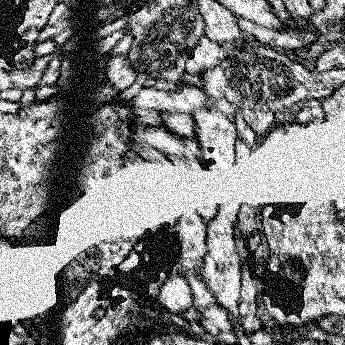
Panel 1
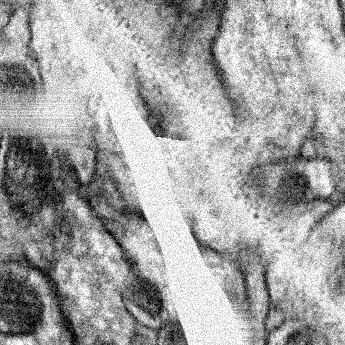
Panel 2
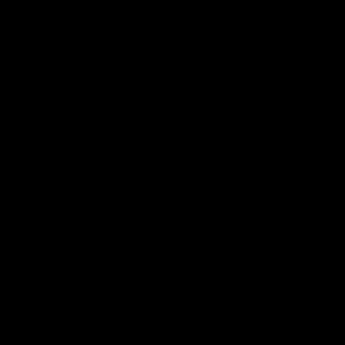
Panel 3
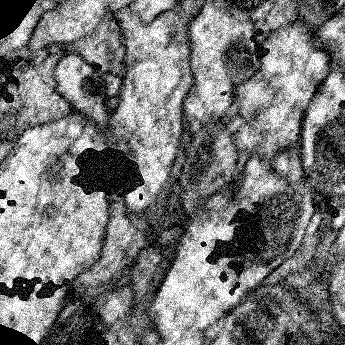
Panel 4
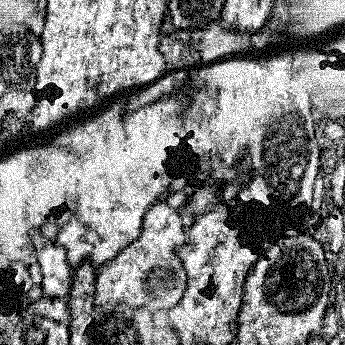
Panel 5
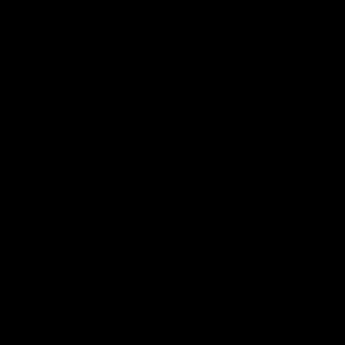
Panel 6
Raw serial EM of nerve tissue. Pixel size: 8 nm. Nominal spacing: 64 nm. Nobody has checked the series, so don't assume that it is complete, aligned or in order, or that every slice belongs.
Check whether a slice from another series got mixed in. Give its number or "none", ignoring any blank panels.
1

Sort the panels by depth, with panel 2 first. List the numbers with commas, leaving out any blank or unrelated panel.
2, 5, 4

